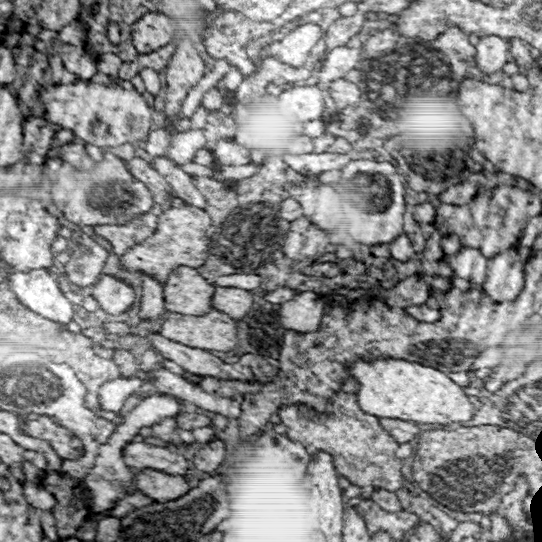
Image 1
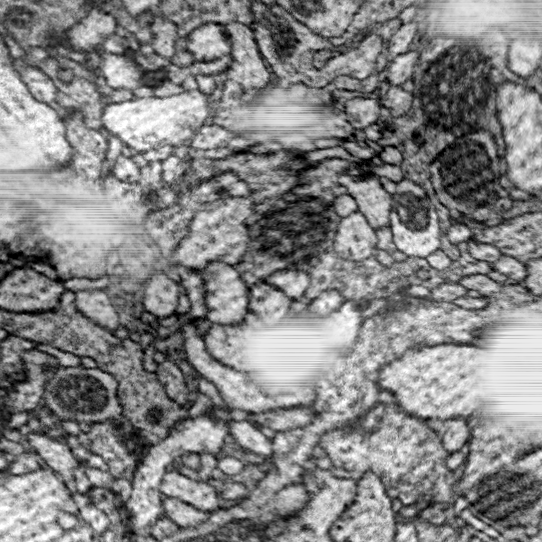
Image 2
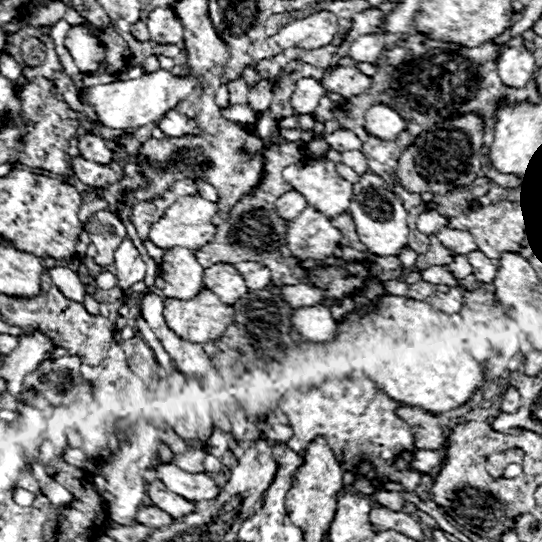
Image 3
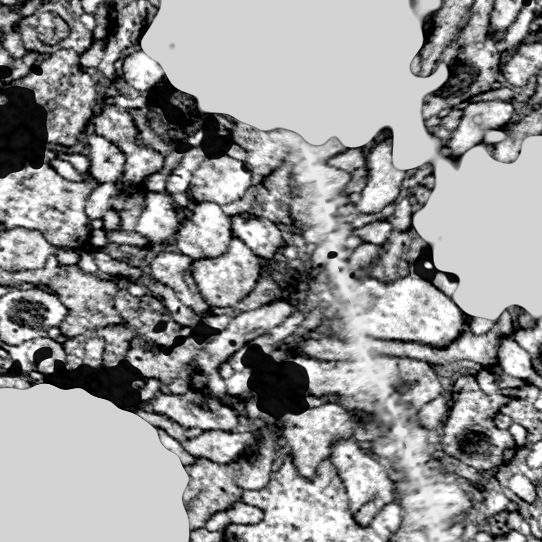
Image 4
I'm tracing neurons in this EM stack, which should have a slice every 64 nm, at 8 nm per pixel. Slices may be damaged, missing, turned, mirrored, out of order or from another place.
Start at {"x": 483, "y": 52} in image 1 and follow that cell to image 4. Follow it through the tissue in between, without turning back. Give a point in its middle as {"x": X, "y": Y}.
{"x": 510, "y": 0}

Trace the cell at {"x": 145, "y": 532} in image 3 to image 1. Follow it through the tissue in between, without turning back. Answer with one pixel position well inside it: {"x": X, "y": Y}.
{"x": 109, "y": 530}

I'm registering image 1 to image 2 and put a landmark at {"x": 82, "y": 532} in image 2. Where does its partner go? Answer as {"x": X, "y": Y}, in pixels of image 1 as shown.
{"x": 24, "y": 514}

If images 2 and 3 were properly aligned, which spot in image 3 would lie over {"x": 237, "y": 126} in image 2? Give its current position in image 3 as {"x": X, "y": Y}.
{"x": 201, "y": 111}

